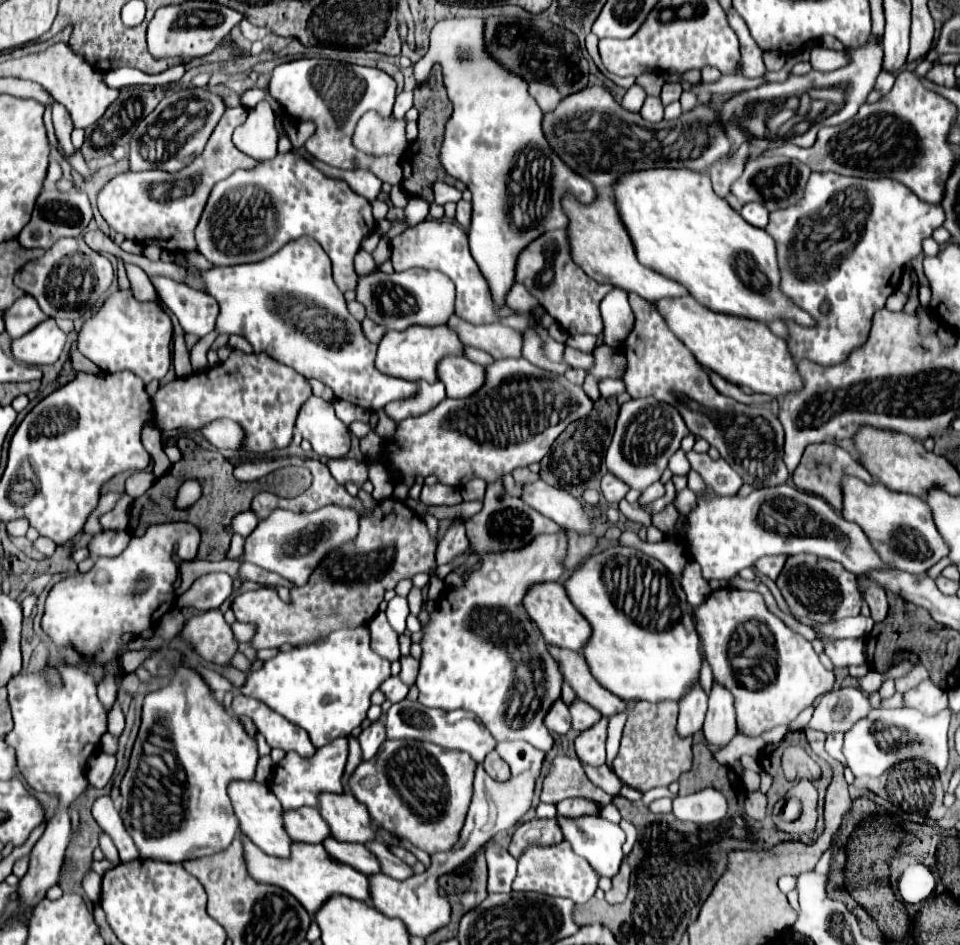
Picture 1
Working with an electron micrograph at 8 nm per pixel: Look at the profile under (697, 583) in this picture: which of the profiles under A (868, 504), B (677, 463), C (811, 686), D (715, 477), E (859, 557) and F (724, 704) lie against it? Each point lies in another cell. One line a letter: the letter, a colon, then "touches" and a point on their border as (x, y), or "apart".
A: apart
B: apart
C: touches (703, 601)
D: apart
E: touches (699, 568)
F: apart

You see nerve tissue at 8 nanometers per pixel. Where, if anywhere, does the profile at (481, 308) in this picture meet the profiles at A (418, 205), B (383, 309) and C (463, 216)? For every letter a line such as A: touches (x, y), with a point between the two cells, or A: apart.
A: touches (418, 222)
B: touches (439, 272)
C: touches (460, 226)

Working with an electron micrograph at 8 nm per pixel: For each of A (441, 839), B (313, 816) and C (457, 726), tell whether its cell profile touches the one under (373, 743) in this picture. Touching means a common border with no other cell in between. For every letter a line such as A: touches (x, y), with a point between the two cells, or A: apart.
A: touches (376, 752)
B: apart
C: touches (385, 727)

